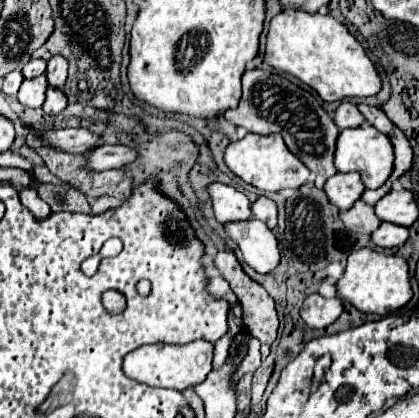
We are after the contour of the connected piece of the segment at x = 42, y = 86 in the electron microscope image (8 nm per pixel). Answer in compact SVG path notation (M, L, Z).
M46 74L42 76L36 76L32 80L24 80L20 90L18 90L18 100L20 104L24 106L30 106L30 108L40 108L44 104L44 94L46 94L46 88L48 88L48 80L46 80Z

